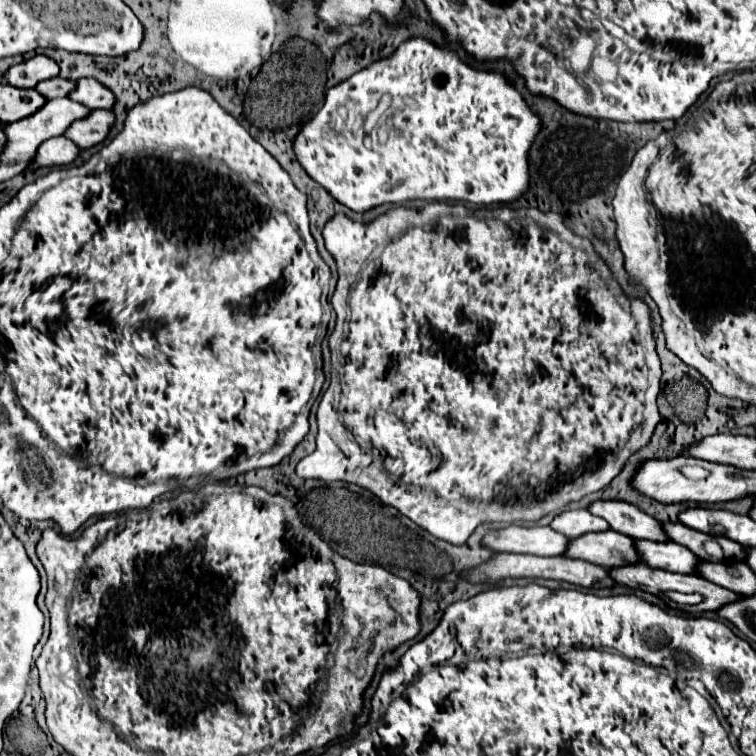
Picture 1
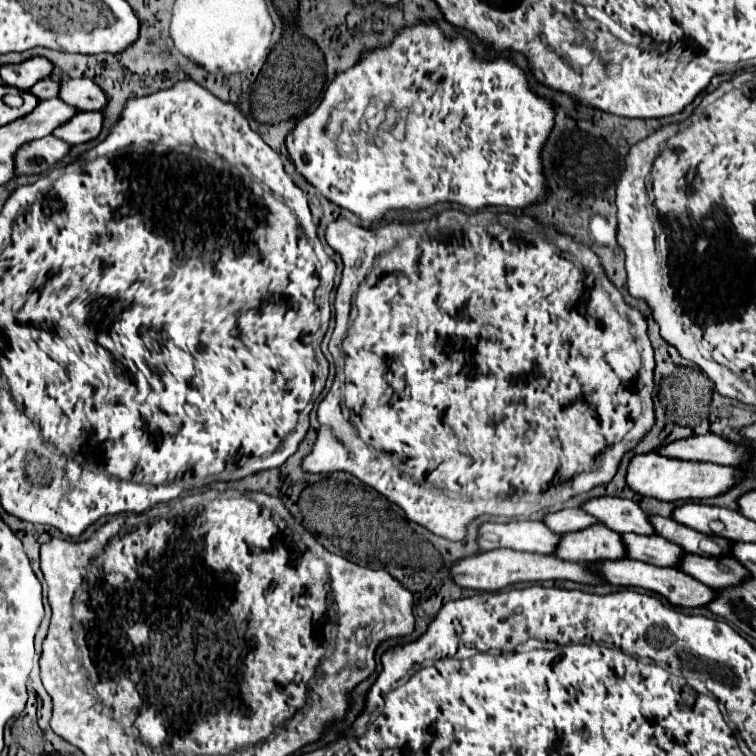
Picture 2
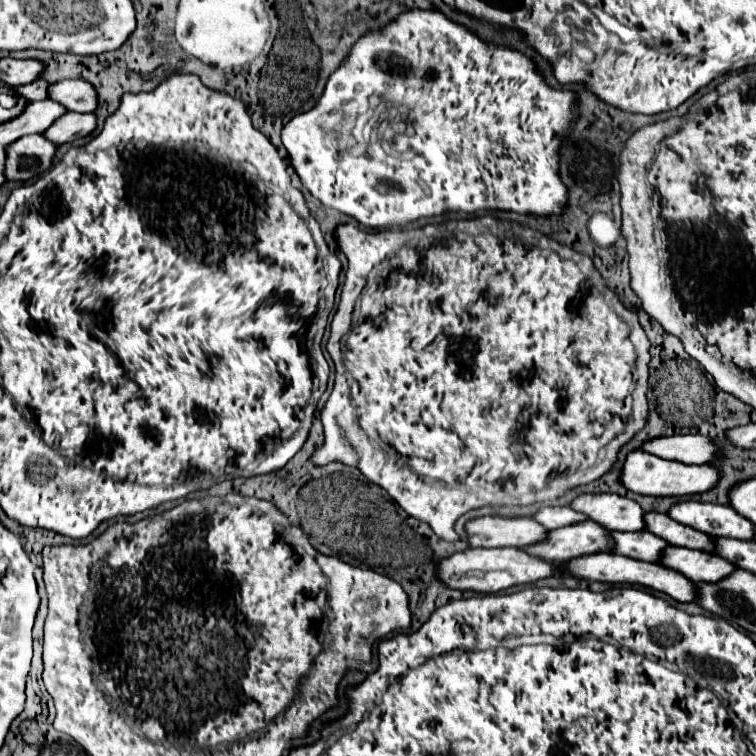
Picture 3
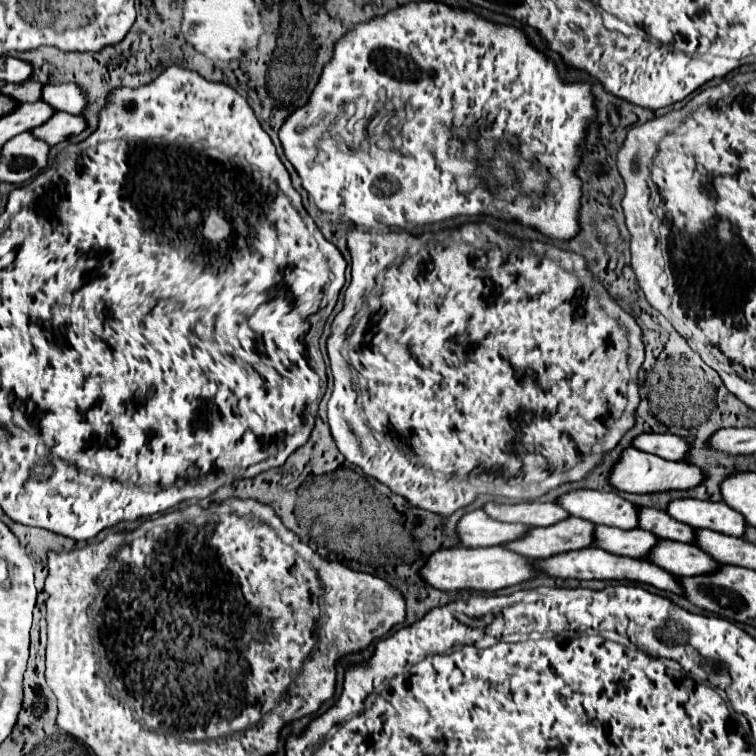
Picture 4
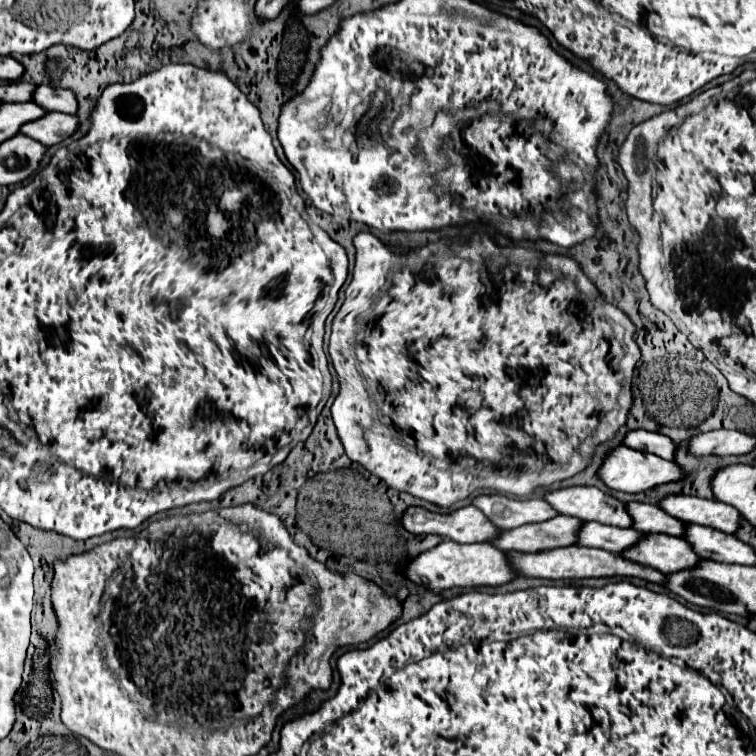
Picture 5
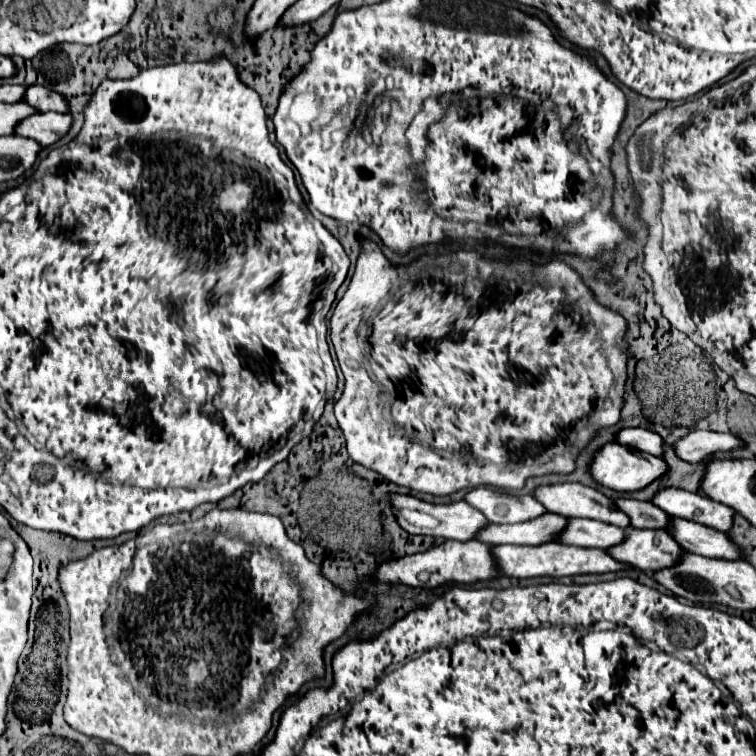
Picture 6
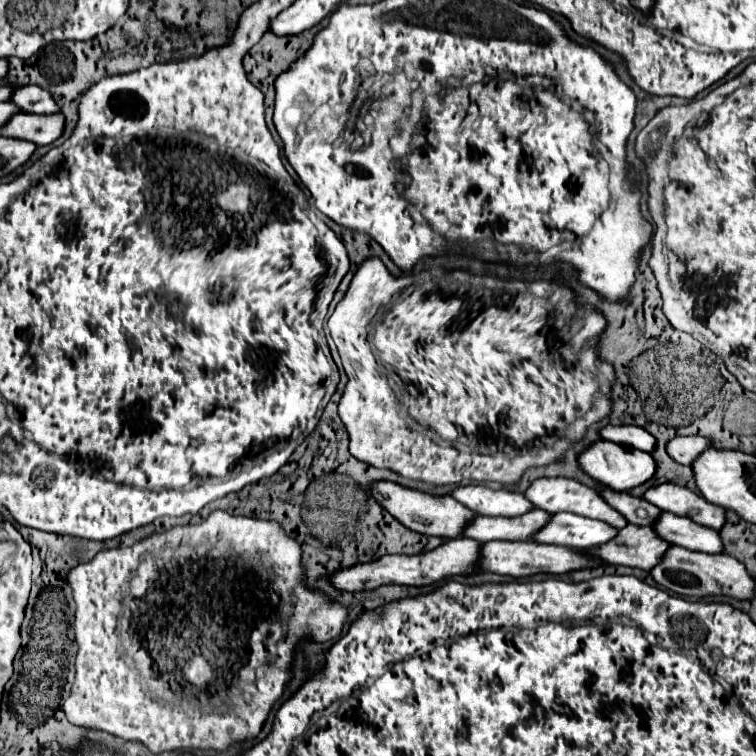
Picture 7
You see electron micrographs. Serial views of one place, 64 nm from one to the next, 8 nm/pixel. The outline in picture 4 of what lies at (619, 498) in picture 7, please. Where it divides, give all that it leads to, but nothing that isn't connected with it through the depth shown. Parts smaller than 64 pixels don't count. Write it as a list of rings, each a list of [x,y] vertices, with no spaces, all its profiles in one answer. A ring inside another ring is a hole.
[[[640,508],[640,528],[664,540],[696,544],[696,532],[692,526],[678,522],[670,518],[666,512],[656,508]]]

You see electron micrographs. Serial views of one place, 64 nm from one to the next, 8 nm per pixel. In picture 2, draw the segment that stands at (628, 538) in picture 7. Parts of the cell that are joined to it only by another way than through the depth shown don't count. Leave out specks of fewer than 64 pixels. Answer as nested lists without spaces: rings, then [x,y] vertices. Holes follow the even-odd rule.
[[[686,554],[682,562],[682,572],[712,588],[728,588],[728,584],[738,584],[740,580],[744,580],[744,576],[750,576],[748,570],[732,556],[704,558],[696,554]]]

